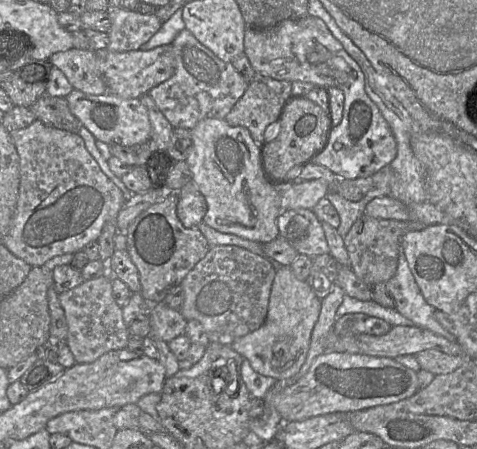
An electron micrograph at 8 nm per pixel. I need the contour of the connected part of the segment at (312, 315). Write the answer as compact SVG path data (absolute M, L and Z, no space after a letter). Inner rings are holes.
M276 266L265 322L255 331L234 340L230 347L246 358L257 373L275 380L290 378L299 372L306 360L311 334L319 318L320 309L321 299L316 296L307 281L297 279L290 266Z

